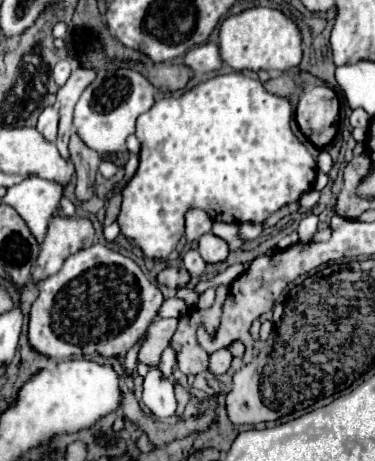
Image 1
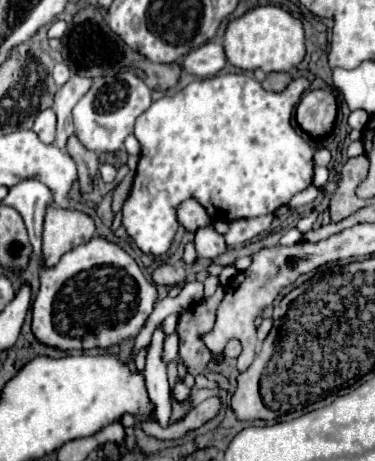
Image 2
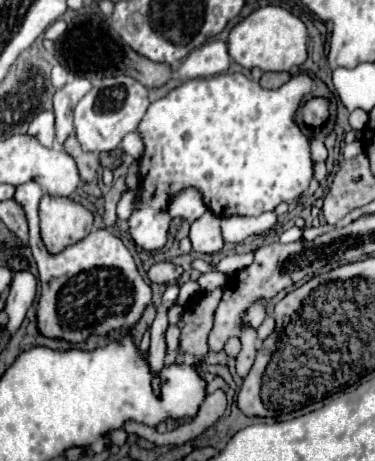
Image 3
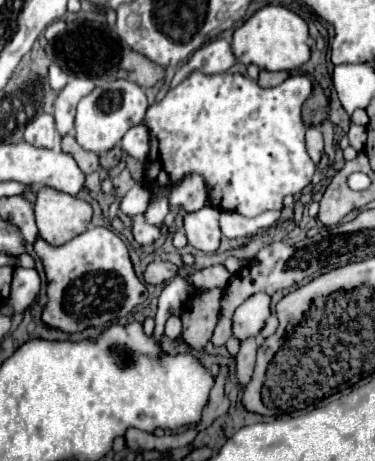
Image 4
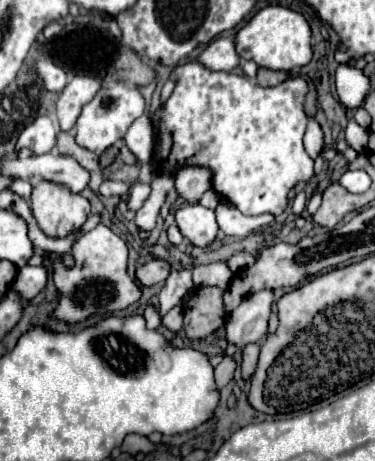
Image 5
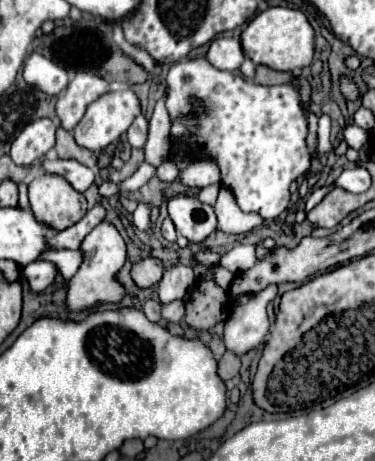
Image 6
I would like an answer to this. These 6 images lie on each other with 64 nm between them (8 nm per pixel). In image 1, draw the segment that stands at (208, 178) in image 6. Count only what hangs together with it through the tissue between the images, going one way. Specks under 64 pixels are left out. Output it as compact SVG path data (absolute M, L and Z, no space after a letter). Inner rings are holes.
M190 208L184 220L186 220L186 240L188 242L196 242L204 232L210 232L212 228L210 216L200 208Z

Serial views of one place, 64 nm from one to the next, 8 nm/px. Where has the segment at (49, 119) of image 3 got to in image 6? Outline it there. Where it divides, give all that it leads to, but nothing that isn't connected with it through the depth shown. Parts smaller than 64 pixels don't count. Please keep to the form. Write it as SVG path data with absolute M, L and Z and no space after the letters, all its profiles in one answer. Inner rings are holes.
M40 118L28 124L12 142L10 158L18 166L32 164L36 158L44 156L54 146L54 134L56 134L56 126L48 118Z

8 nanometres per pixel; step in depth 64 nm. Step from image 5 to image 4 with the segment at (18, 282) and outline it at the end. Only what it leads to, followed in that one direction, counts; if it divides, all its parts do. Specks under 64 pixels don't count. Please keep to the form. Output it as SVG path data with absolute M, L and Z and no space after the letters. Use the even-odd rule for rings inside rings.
M14 268L10 302L16 314L26 310L34 302L34 298L40 292L40 286L42 286L42 278L34 268Z

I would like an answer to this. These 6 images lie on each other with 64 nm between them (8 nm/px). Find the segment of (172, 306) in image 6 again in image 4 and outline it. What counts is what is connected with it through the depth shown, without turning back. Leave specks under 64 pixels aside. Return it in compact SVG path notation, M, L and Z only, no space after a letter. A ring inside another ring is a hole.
M170 316L168 322L166 322L166 336L168 338L178 338L182 334L182 322L180 322L180 316Z

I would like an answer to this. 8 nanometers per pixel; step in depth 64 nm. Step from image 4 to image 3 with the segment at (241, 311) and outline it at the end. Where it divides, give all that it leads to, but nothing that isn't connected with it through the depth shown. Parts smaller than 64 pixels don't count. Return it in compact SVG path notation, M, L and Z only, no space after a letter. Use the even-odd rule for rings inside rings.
M260 298L260 300L252 302L252 304L244 310L242 322L244 322L244 326L248 326L248 328L258 328L266 316L268 316L268 314L266 314L266 300Z

